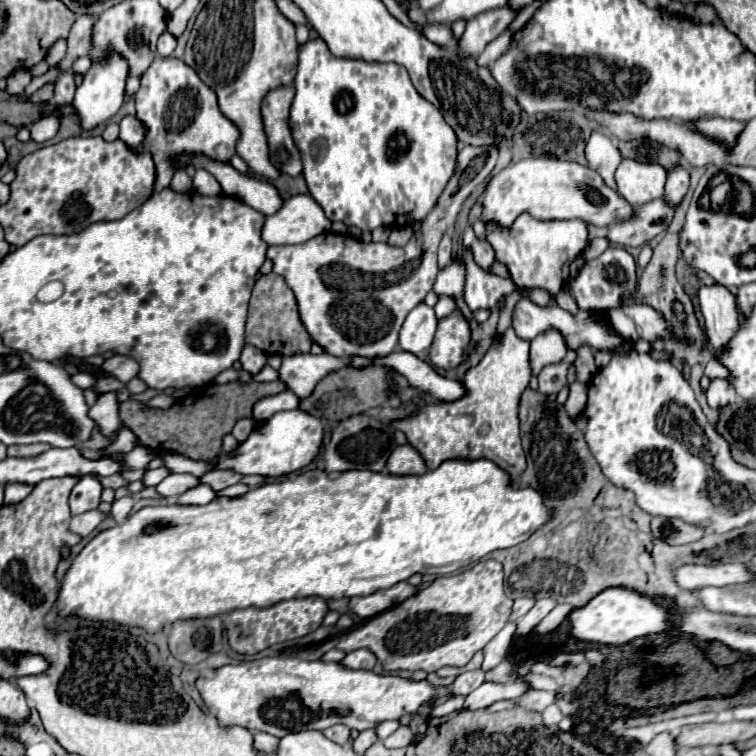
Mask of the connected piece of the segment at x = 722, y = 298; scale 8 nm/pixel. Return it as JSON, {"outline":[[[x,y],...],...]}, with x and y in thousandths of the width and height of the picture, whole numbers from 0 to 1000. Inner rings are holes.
{"outline":[[[947,376],[929,378],[923,386],[923,397],[942,471],[952,476],[952,463],[958,463],[958,458],[968,450],[968,442],[974,442],[974,431],[979,431],[971,392],[958,378]]]}

